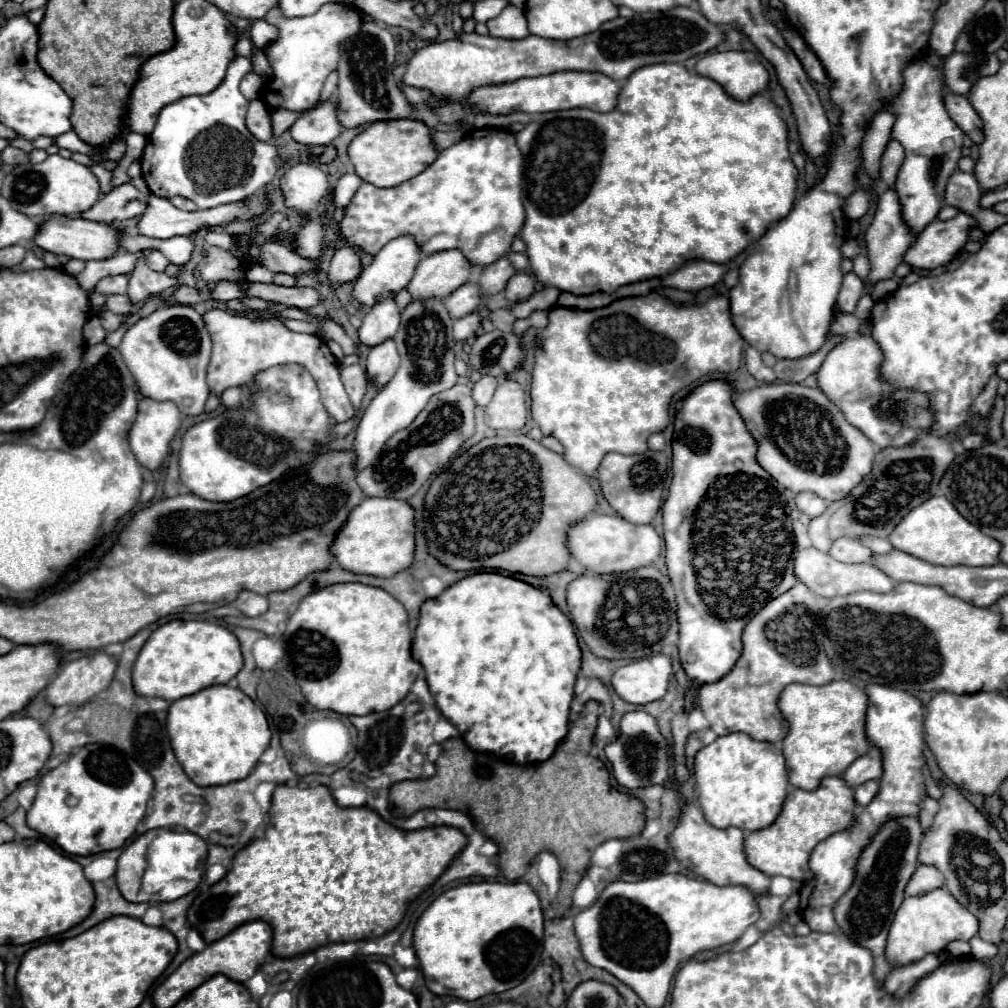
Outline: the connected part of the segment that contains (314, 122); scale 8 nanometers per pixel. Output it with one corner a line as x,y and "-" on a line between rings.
332,101
322,103
314,111
306,111
290,127
292,137
304,145
330,145
342,127
336,119
336,105

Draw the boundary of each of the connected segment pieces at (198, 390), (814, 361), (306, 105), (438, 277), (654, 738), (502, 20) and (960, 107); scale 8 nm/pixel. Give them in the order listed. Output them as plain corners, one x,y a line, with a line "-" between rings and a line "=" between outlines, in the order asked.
166,305
154,311
150,317
140,319
124,333
122,343
118,347
118,351
124,357
124,363
128,365
132,377
140,387
140,393
154,401
174,401
184,415
200,415
204,411
204,403
210,395
206,385
206,367
210,361
210,349
212,343
208,331
204,329
202,315
188,305
=
832,335
824,349
820,349
820,353
814,353
812,357
804,357
800,361
778,361
774,365
774,373
780,381
784,383
802,383
808,375
816,373
820,369
820,365
824,363
824,357
842,341
842,335
=
328,3
328,5
322,5
320,11
314,15
284,21
284,15
280,13
280,9
274,7
266,15
266,21
280,29
280,37
264,49
274,69
274,75
270,83
264,85
260,99
270,109
278,109
278,107
296,109
296,111
310,109
318,101
326,77
338,65
340,41
344,41
344,37
350,37
352,33
356,33
356,29
360,29
362,13
352,5
=
458,249
440,251
424,257
418,263
406,289
412,295
412,301
424,301
430,297
442,299
462,287
470,273
472,267
=
632,711
626,713
620,721
620,735
614,743
606,745
606,757
610,759
614,767
614,777
622,787
638,789
648,785
664,785
668,779
668,767
670,767
670,745
656,729
656,721
652,721
652,715
=
514,5
504,7
504,11
490,19
488,23
490,35
492,37
502,37
502,39
524,39
528,37
528,27
526,27
526,17
522,9
516,9
=
946,93
944,95
944,105
946,105
946,111
952,117
952,121
962,131
966,131
966,135
974,143
980,143
984,139
984,135
982,135
982,121
980,121
978,113
974,111
974,107
970,105
970,101
964,95

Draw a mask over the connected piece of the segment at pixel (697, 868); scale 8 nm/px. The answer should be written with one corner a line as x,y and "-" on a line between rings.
686,805
682,809
678,827
670,835
670,845
674,849
674,855
680,863
684,863
688,869
692,869
696,875
708,879
714,885
742,885
746,887
754,897
766,895
770,889
770,877
762,871
754,869
744,851
744,831
738,827
718,829
710,823
706,823
704,815
696,805

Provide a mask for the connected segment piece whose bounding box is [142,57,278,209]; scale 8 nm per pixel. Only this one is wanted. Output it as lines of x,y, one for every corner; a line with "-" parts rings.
236,57
230,63
224,81
212,93
184,97
176,103
166,105
160,111
156,127
148,135
148,141
146,141
144,173
142,173
144,181
148,183
150,191
156,197
170,199
170,197
180,195
180,197
194,201
198,205
198,209
212,209
222,203
242,201
242,199
254,195
258,189
262,189
264,185
268,185
274,179
274,175
278,171
278,165
276,165
278,145
274,141
266,141
266,143
258,141
246,127
248,101
240,93
238,85
240,85
242,77
250,71
252,71
250,59

